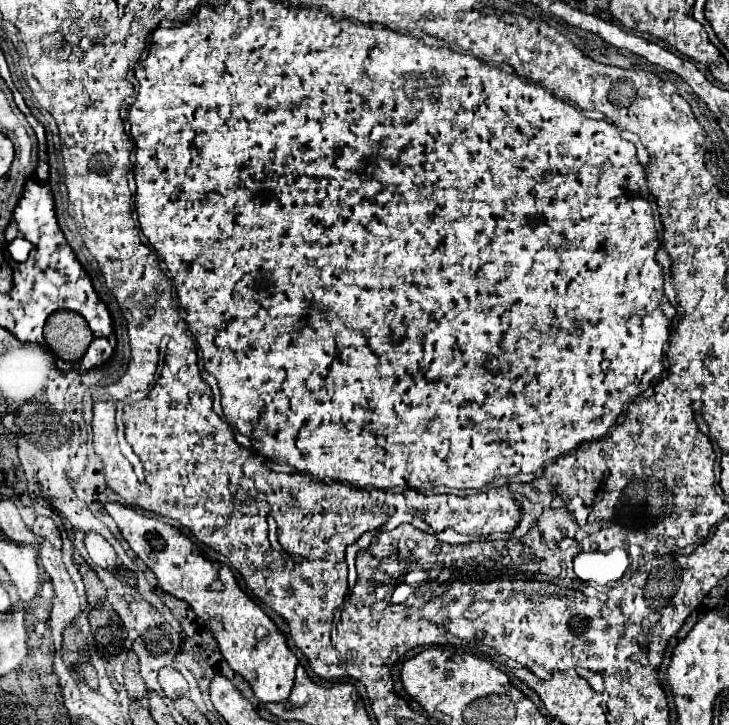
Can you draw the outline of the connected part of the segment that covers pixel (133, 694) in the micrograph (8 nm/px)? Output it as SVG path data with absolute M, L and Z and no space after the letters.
M128 650L128 658L126 658L126 664L124 664L124 686L126 686L132 700L138 700L140 706L148 708L148 688L146 688L142 676L140 676L138 658L132 650Z

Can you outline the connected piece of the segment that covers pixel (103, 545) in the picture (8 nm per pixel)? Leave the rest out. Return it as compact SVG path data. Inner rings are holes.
M88 532L86 538L84 538L84 546L86 546L86 552L88 552L88 556L92 558L92 562L96 566L102 566L106 570L116 568L118 556L116 556L114 548L110 546L110 542L106 538L102 538L100 534Z

